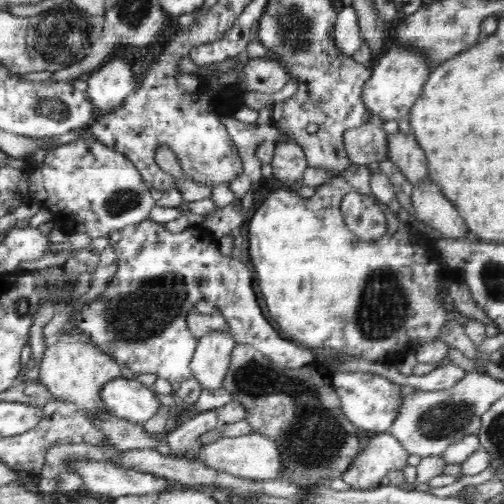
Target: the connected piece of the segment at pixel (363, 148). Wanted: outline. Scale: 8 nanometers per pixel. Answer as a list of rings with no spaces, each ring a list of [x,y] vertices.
[[[373,117],[368,123],[344,132],[344,147],[354,165],[368,165],[388,160],[388,137],[382,127],[385,120]]]

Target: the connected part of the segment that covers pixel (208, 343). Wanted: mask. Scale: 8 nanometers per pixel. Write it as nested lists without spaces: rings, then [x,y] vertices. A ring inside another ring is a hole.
[[[213,331],[198,339],[190,369],[203,390],[223,389],[236,344],[230,332]]]

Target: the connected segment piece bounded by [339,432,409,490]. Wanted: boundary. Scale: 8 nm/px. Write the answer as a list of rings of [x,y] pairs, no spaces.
[[[389,432],[370,435],[362,452],[340,476],[343,487],[372,489],[379,486],[390,470],[402,470],[408,452]]]

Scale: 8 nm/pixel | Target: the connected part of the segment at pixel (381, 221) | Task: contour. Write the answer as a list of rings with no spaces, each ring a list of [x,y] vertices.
[[[349,192],[341,200],[341,213],[347,227],[362,241],[375,241],[386,234],[384,207],[372,195]]]

